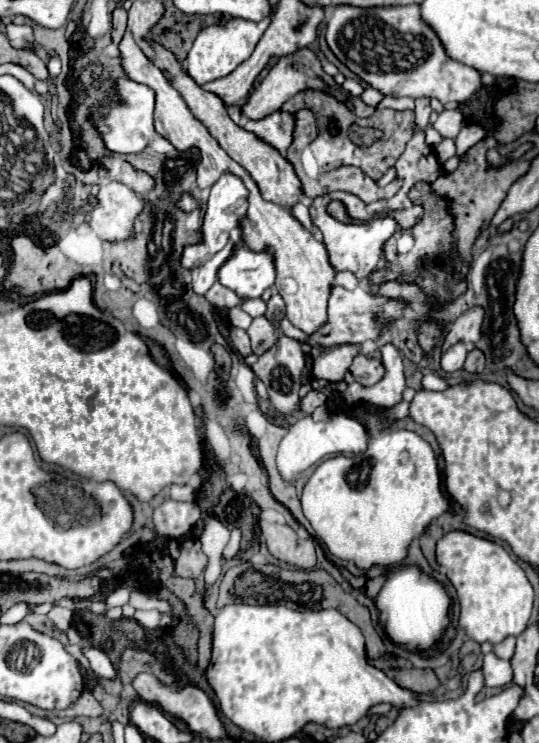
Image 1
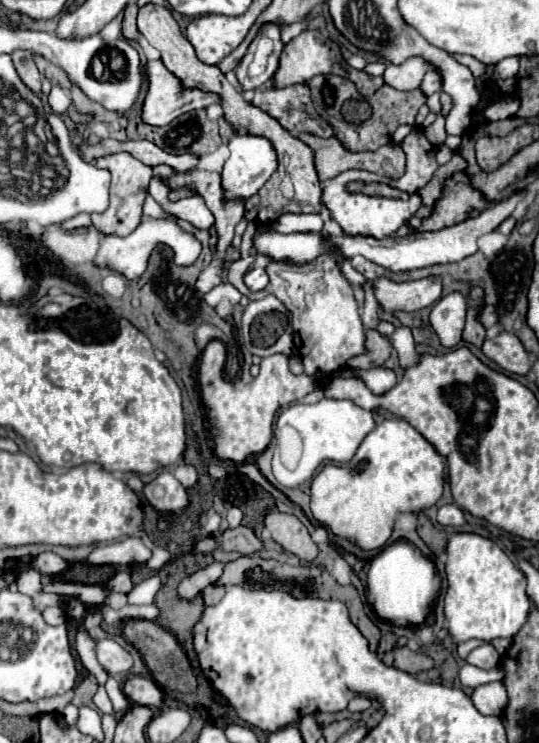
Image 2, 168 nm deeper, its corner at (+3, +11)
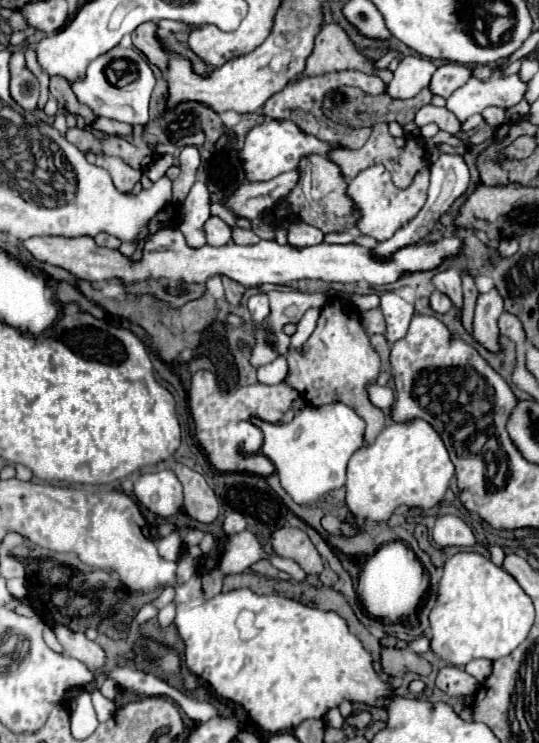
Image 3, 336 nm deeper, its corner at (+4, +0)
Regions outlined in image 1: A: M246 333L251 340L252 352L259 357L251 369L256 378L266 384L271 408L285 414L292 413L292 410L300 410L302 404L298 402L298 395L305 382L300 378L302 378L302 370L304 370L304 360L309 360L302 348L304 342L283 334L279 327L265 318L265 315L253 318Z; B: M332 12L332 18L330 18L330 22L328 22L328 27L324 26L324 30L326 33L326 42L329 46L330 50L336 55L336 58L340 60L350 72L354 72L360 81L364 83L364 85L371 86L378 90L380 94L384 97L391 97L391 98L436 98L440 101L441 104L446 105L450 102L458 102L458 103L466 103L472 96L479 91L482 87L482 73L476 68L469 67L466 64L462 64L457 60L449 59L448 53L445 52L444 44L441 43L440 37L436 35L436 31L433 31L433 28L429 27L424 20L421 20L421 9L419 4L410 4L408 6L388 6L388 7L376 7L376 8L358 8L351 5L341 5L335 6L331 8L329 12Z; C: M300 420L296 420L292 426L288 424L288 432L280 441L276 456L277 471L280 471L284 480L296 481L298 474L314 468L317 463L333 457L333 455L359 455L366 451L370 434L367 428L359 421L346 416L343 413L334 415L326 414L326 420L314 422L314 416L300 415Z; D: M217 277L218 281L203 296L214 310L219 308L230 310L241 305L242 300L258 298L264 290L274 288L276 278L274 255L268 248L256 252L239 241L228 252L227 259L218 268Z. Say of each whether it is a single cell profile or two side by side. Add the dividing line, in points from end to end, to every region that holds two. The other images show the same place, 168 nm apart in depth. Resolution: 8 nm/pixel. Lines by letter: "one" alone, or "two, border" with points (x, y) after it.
A: two, border (281, 332), (277, 340), (258, 356)
B: one
C: one
D: two, border (218, 281), (231, 289), (241, 300)

